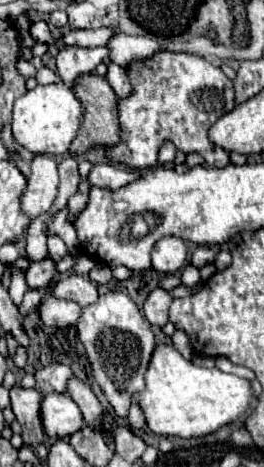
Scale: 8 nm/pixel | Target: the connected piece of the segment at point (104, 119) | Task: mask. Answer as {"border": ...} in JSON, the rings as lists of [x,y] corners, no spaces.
{"border":[[[81,75],[73,87],[75,95],[79,97],[79,101],[85,107],[83,113],[83,125],[79,131],[79,137],[71,143],[69,153],[71,155],[81,155],[87,153],[93,147],[113,147],[119,143],[121,135],[119,135],[119,113],[117,113],[117,95],[113,93],[111,85],[107,83],[107,79],[99,77],[99,75]]]}

